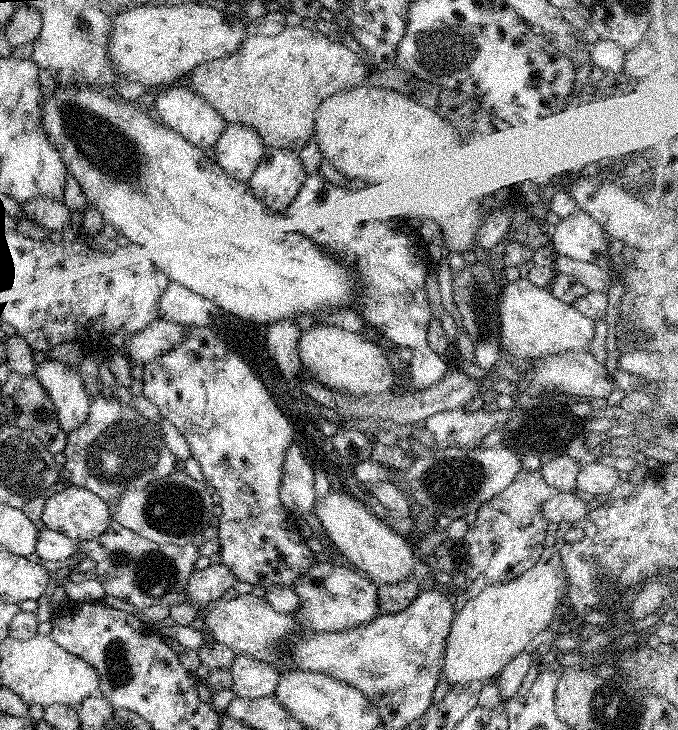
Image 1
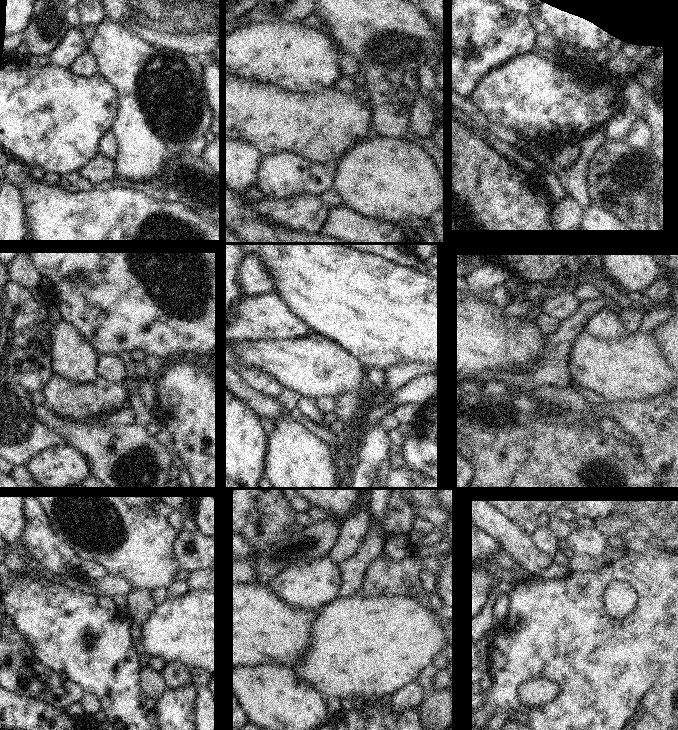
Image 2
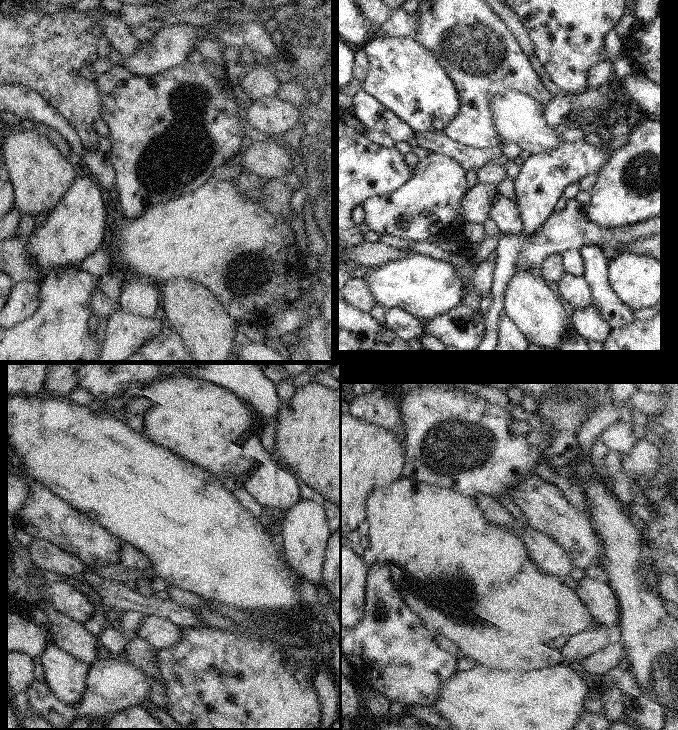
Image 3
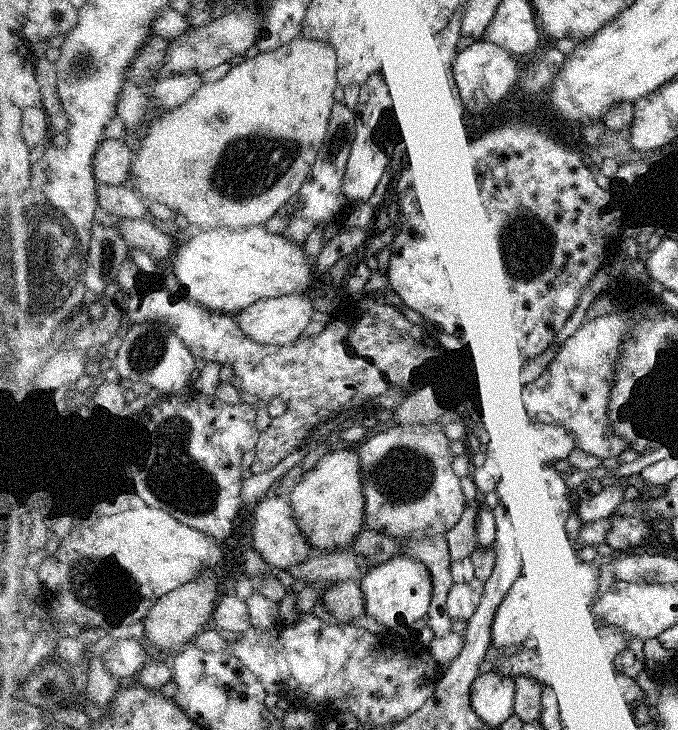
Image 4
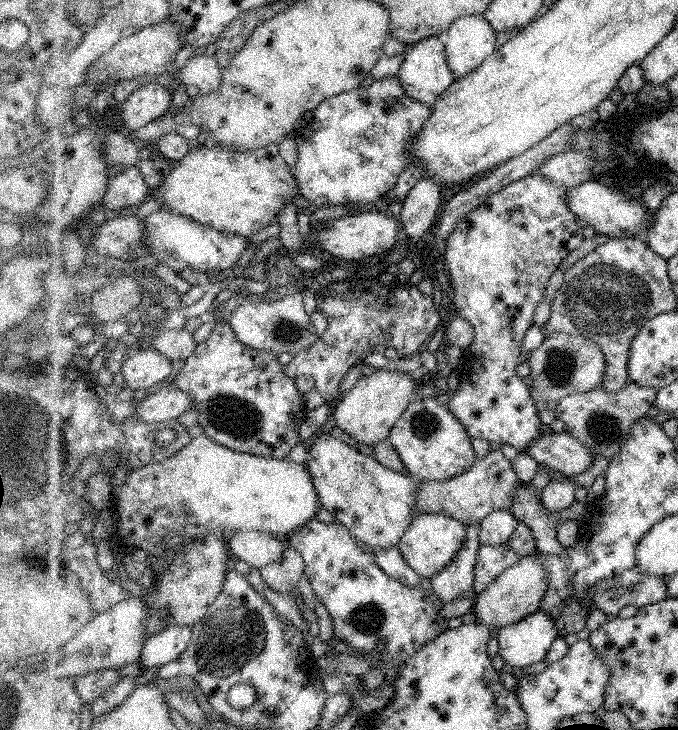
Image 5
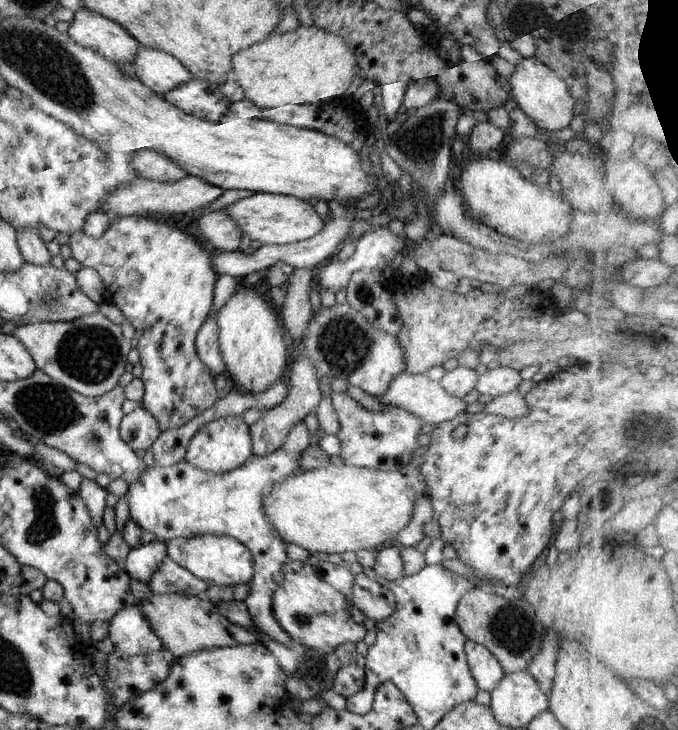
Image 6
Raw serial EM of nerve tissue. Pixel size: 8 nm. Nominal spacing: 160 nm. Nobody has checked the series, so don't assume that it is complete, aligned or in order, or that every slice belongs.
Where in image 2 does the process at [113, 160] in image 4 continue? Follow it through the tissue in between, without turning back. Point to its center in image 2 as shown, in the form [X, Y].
[634, 269]

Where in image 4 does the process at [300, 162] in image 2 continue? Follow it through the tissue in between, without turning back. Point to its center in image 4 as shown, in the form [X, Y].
[483, 73]

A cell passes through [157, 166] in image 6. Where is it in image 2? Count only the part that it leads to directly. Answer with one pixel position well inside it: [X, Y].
[253, 277]

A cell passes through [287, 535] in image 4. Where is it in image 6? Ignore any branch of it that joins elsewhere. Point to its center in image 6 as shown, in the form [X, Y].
[169, 503]

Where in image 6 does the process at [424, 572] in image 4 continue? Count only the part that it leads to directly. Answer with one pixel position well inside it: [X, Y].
[217, 560]

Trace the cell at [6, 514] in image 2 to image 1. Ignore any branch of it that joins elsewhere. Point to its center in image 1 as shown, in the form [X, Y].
[7, 525]

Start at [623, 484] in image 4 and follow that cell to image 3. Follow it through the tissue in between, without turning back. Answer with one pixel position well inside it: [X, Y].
[505, 213]

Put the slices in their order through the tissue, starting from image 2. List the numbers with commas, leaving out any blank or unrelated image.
2, 6, 1, 5, 3, 4

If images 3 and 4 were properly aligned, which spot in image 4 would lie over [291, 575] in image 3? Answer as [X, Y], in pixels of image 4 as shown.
[487, 121]

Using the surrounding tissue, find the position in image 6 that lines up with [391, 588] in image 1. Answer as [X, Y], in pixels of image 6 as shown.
[259, 429]

